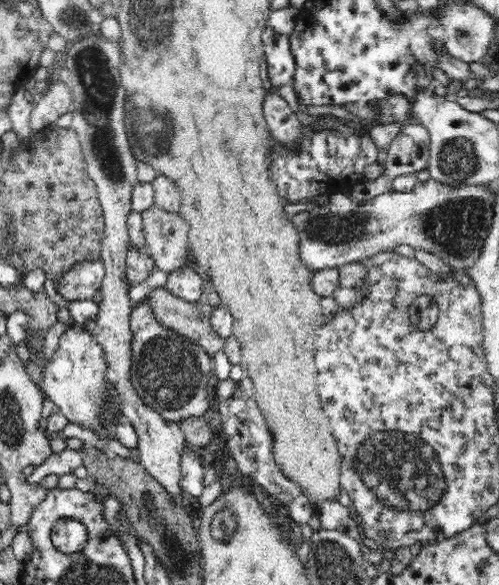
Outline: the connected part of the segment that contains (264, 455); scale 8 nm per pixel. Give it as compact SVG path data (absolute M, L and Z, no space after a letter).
M247 375L241 379L241 389L231 399L221 400L219 413L221 413L221 419L223 419L223 435L227 439L229 455L237 461L237 471L243 476L249 477L253 483L262 485L269 495L287 506L288 514L293 521L296 521L299 525L307 524L311 517L317 515L313 512L313 503L306 499L301 488L297 487L297 484L285 479L281 471L278 471L277 464L273 461L275 437L269 426L267 426L261 409L258 408L257 400L254 399L254 391Z

